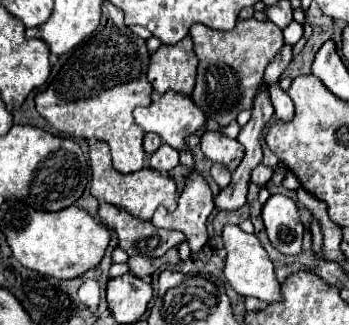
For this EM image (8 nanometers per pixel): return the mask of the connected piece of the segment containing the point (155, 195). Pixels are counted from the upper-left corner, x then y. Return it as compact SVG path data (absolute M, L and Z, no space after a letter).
M94 142L90 146L90 168L92 168L90 194L96 200L110 202L110 204L130 212L134 218L150 220L158 206L164 206L168 212L172 212L176 208L178 192L176 192L176 182L170 176L166 176L158 170L152 170L152 168L142 168L134 174L122 174L118 170L114 170L112 162L110 162L110 148L106 142Z

